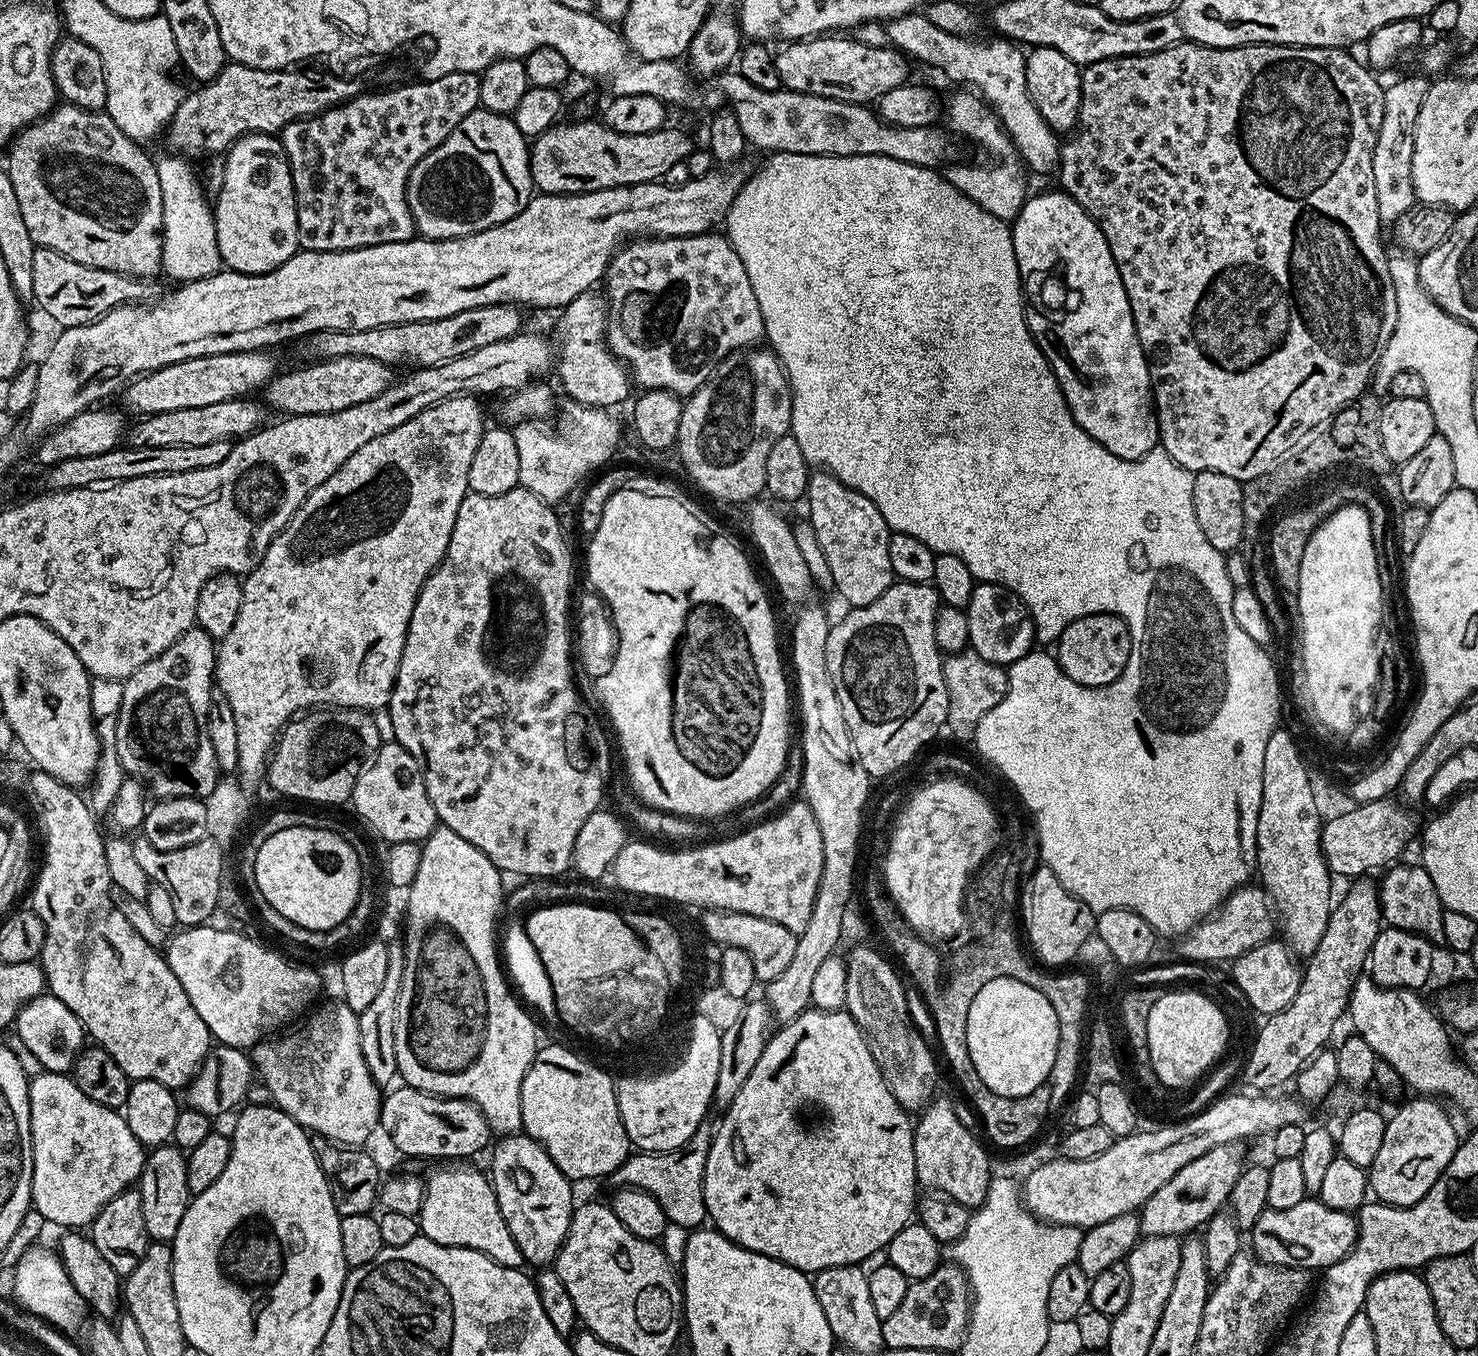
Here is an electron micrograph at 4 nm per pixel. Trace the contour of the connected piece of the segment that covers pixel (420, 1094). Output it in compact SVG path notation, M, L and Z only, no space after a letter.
M393 1087L393 1092L383 1097L379 1127L382 1132L384 1128L385 1134L402 1155L464 1158L460 1156L472 1156L489 1147L494 1133L476 1104L449 1096L435 1096L417 1088L399 1087Z

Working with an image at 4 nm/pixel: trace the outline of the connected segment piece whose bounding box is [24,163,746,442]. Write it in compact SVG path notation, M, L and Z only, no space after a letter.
M739 163L727 166L713 167L712 171L706 173L702 178L692 178L682 186L670 186L663 182L630 185L624 188L612 188L594 190L593 193L578 193L576 195L533 195L532 201L528 203L514 218L494 226L490 230L482 230L478 234L469 236L456 236L452 240L425 240L413 238L402 242L386 242L378 246L366 246L365 248L351 248L345 252L305 252L297 250L282 266L278 266L272 272L260 272L257 276L250 276L246 272L233 272L231 270L216 270L210 278L192 278L187 283L181 283L177 292L164 296L160 301L155 302L133 302L121 304L119 308L110 310L102 318L98 318L89 324L74 326L63 329L60 337L52 344L52 349L45 354L44 360L39 361L40 373L38 374L38 388L36 396L28 407L24 424L24 436L31 442L39 441L48 435L61 424L67 424L78 414L87 412L89 408L99 405L107 396L112 396L121 391L125 386L132 383L138 376L145 372L153 372L159 368L170 366L174 362L186 362L190 358L202 358L214 354L226 354L227 352L254 352L257 350L275 349L275 344L284 344L287 340L300 340L312 335L313 332L357 332L358 330L374 330L385 328L391 324L409 324L410 322L422 322L423 320L437 320L438 318L450 318L450 314L462 314L462 310L470 310L474 306L490 306L491 304L510 304L513 306L525 306L533 304L536 308L563 309L578 294L595 289L596 283L605 279L608 264L618 249L629 238L659 238L661 236L697 236L703 232L713 231L716 223L727 217L734 198L742 190L746 179L746 172L740 169Z

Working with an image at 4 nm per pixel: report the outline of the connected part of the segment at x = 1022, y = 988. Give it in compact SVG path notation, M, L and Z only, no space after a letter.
M998 977L978 990L970 1007L966 1042L978 1078L994 1094L1010 1098L1025 1096L1042 1086L1058 1054L1058 1014L1046 1002L1046 994L1012 977Z

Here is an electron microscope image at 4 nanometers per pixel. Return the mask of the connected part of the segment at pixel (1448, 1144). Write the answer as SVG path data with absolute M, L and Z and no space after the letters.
M1412 1099L1416 1100L1410 1101L1409 1104L1406 1104L1407 1102L1401 1103L1399 1105L1401 1108L1393 1116L1389 1115L1387 1117L1382 1146L1379 1147L1377 1157L1374 1158L1372 1166L1367 1169L1368 1186L1371 1195L1379 1203L1393 1204L1396 1208L1414 1206L1414 1202L1418 1202L1428 1193L1430 1186L1434 1186L1434 1182L1438 1182L1442 1170L1446 1170L1450 1158L1454 1158L1458 1143L1456 1128L1452 1125L1451 1118L1448 1117L1449 1109L1439 1099Z

